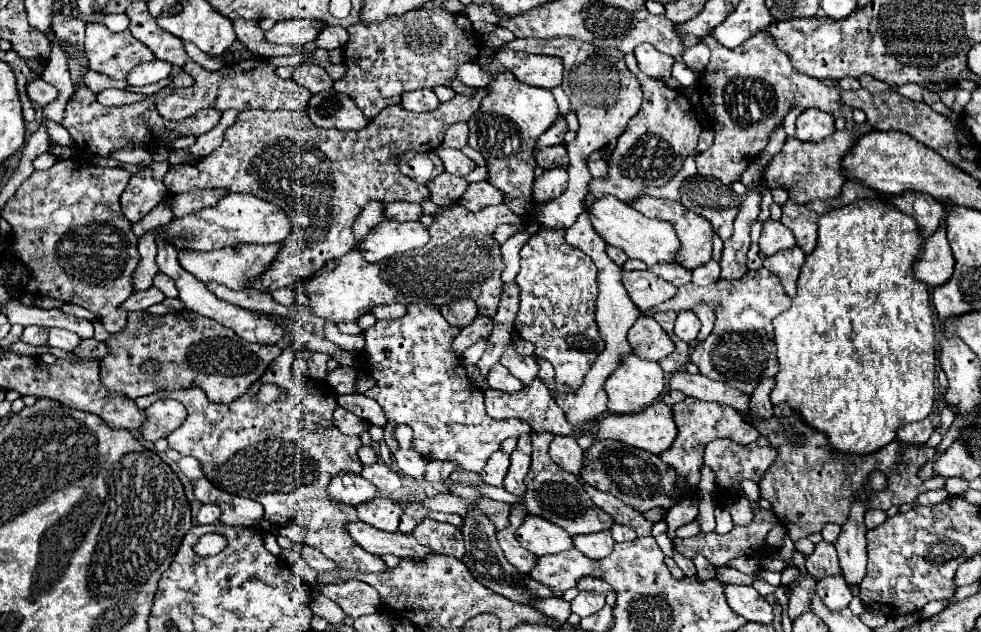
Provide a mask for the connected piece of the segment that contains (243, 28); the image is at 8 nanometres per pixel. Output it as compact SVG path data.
M234 20L234 30L238 40L254 54L266 54L266 56L284 56L284 54L298 54L302 52L296 46L276 46L268 44L262 36L262 30L258 30L256 22L246 22L246 20Z

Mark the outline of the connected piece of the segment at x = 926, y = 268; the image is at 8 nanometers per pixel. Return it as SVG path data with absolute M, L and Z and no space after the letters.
M942 224L934 236L926 238L924 248L926 250L920 254L920 260L914 266L918 280L932 288L946 284L946 280L950 280L954 274L954 256L946 240L946 224Z

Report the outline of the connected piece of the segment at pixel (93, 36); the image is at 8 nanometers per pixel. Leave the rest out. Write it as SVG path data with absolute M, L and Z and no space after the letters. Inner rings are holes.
M86 24L84 50L90 70L116 80L124 80L134 66L156 58L130 30L110 32L102 24Z

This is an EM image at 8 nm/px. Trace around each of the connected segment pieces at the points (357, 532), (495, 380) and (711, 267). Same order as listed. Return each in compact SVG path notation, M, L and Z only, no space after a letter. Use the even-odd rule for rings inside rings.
M352 522L346 526L350 536L370 554L382 556L382 554L394 554L398 558L408 558L408 560L426 560L426 556L436 554L432 548L426 548L424 544L418 544L412 534L402 534L402 532L384 532L378 530L366 522Z
M494 364L492 370L488 372L488 386L500 392L508 392L508 394L514 394L524 388L524 384L516 376L512 376L508 368L504 368L502 364Z
M710 260L706 266L700 266L696 270L692 270L692 282L700 284L700 286L708 286L714 284L720 276L720 266L716 260Z

